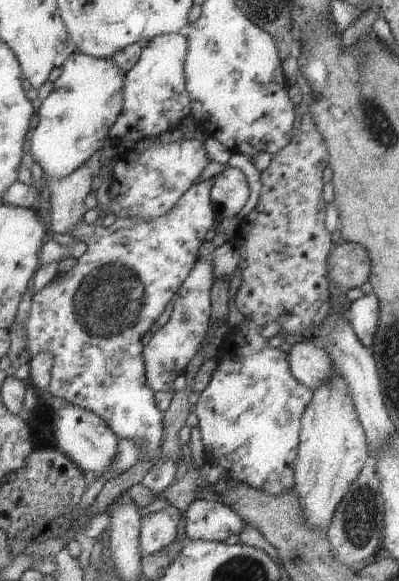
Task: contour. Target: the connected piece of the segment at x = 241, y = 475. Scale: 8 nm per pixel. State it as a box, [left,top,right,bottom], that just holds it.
[194,319,314,496]

